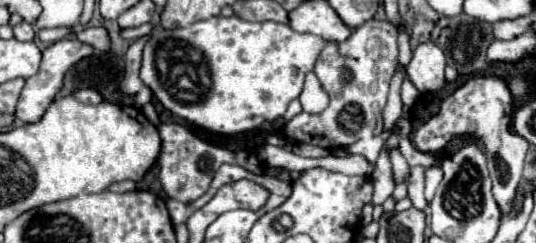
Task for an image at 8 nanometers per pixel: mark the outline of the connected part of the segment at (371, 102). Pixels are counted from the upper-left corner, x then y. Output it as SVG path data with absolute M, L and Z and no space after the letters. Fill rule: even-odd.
M368 20L344 42L328 42L320 52L314 74L324 92L330 96L328 108L320 116L306 112L296 114L284 124L284 136L296 144L312 144L326 150L346 148L362 138L379 135L383 131L382 108L386 106L388 86L398 66L398 30L392 22ZM352 86L352 88L350 88Z

